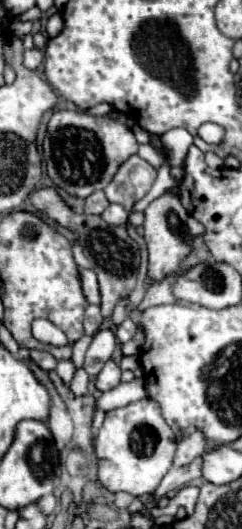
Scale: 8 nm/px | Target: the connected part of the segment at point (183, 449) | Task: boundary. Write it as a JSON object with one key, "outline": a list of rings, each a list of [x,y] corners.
{"outline":[[[193,432],[191,436],[183,438],[179,444],[177,444],[177,452],[175,452],[175,460],[173,460],[173,466],[187,466],[191,464],[205,448],[205,434],[203,432]]]}

